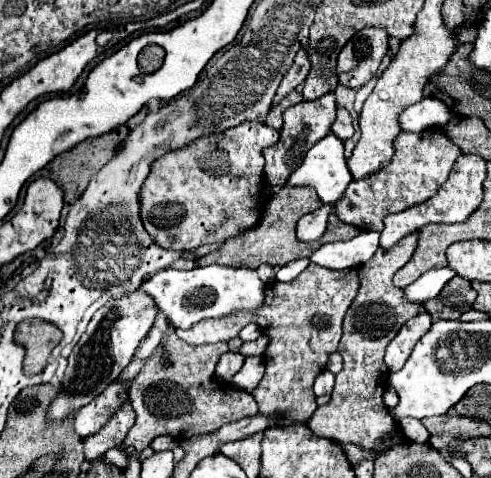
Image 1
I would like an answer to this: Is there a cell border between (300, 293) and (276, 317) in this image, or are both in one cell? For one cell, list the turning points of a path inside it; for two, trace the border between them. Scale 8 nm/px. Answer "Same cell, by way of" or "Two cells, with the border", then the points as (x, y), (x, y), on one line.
Same cell, by way of (286, 304)

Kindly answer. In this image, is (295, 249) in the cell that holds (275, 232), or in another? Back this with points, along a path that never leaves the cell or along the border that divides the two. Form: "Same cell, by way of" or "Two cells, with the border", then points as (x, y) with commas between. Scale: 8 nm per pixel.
Same cell, by way of (283, 240)

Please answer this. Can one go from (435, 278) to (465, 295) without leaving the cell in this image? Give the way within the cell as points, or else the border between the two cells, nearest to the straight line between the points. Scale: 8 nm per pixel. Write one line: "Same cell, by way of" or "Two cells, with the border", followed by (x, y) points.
Two cells, with the border (422, 305), (428, 299), (434, 299), (435, 296), (438, 296), (440, 291), (446, 286), (446, 283), (451, 281), (456, 275)

